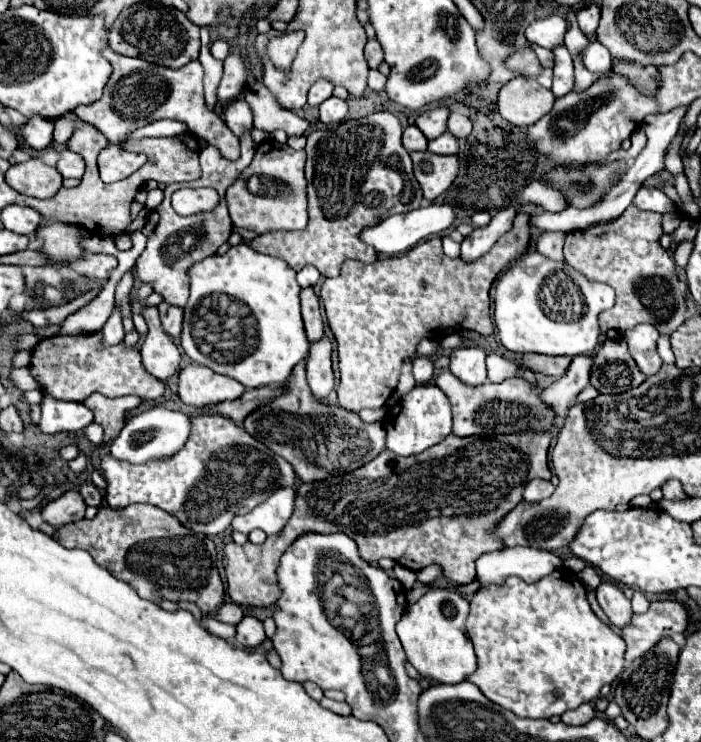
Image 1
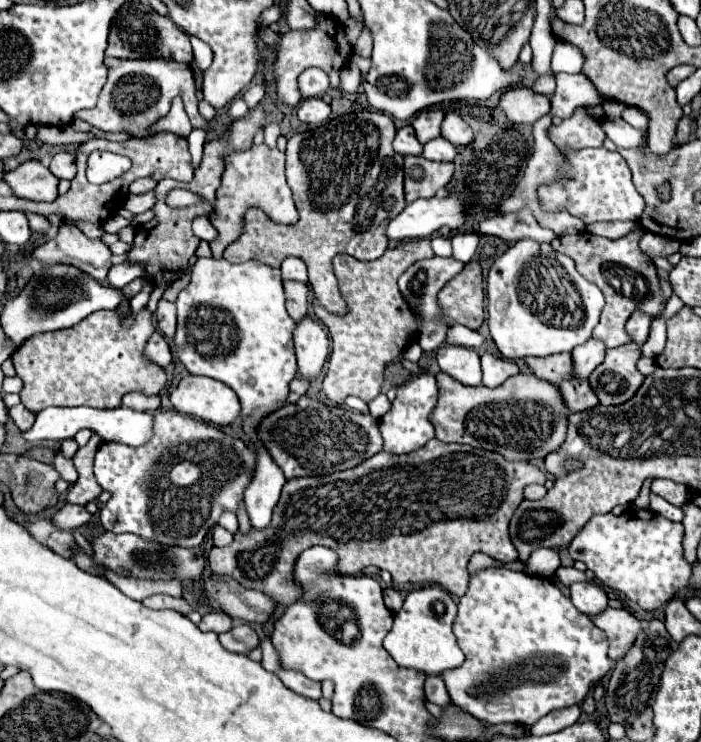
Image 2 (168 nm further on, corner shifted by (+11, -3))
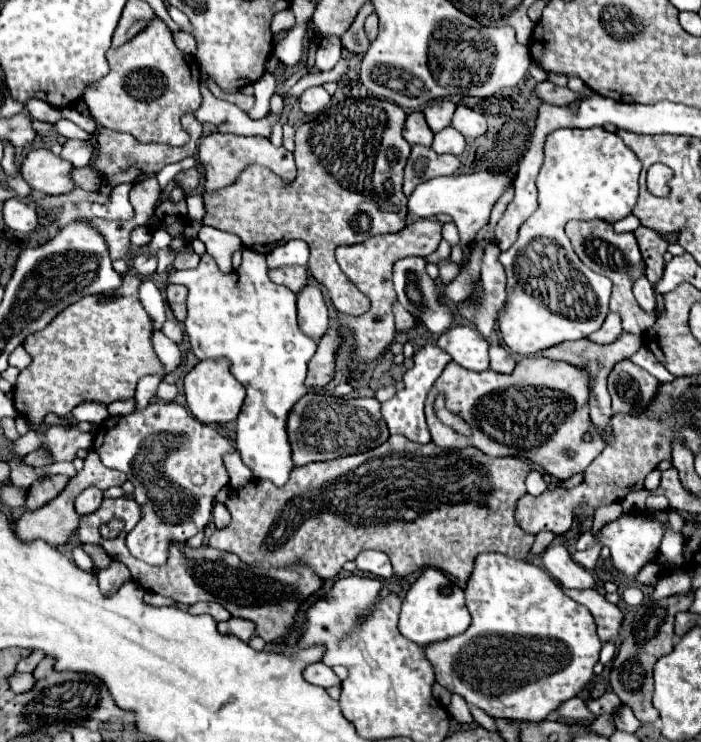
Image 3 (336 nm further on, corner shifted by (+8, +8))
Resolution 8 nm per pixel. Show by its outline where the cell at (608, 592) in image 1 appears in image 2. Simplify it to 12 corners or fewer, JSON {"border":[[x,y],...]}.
{"border":[[572,583],[576,609],[596,615],[608,607],[602,587]]}

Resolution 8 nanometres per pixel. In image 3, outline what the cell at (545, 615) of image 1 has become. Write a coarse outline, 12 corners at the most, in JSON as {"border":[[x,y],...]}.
{"border":[[475,558],[437,682],[539,722],[591,682],[595,618],[545,568]]}

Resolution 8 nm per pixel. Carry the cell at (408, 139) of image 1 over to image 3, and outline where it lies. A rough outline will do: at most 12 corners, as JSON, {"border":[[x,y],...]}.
{"border":[[423,112],[407,114],[403,138],[413,144],[431,146],[429,130]]}

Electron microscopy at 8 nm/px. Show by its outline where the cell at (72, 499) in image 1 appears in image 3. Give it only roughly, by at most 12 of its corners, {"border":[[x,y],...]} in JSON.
{"border":[[87,488],[75,498],[75,510],[81,516],[101,506],[103,492]]}

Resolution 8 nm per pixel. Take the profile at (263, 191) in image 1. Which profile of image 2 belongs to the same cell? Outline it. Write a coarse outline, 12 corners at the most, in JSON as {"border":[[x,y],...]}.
{"border":[[252,143],[224,155],[210,223],[214,259],[250,207],[298,219],[284,153]]}

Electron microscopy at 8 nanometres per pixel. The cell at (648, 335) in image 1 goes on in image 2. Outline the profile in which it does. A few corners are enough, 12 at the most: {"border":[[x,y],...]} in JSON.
{"border":[[640,309],[632,313],[626,331],[644,345],[652,317]]}

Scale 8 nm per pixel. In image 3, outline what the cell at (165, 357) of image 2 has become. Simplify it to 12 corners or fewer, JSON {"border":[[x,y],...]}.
{"border":[[165,322],[161,332],[177,344],[183,340],[179,322]]}

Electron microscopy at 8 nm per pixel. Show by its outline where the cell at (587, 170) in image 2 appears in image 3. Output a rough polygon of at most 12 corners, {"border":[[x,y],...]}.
{"border":[[603,128],[547,136],[539,208],[499,256],[497,324],[521,356],[587,338],[611,280],[573,218],[615,222],[641,162]]}

